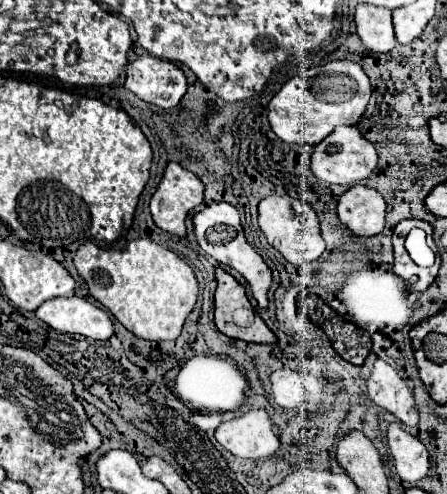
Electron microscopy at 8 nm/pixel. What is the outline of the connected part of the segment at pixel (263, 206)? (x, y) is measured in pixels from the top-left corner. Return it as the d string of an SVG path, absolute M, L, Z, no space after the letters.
M269 195L259 203L259 227L265 233L267 241L293 265L307 265L321 257L325 251L325 241L319 233L319 221L313 207L305 201L293 197Z

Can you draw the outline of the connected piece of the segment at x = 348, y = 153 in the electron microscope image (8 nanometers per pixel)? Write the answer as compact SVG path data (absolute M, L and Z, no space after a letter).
M339 125L315 147L311 155L311 171L315 173L315 177L337 185L357 185L359 181L367 179L375 167L377 167L377 151L363 137L357 125Z

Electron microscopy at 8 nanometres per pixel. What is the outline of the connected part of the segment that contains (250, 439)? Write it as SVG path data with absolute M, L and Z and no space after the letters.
M261 409L223 421L217 427L215 437L235 457L245 459L267 459L281 447L279 437L273 433L269 415Z

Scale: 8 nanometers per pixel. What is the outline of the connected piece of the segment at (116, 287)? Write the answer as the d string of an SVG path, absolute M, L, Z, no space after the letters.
M151 239L129 241L123 249L102 249L89 241L77 249L73 261L91 297L107 307L125 329L147 341L177 339L181 335L185 319L197 303L199 283L193 269L179 255Z

